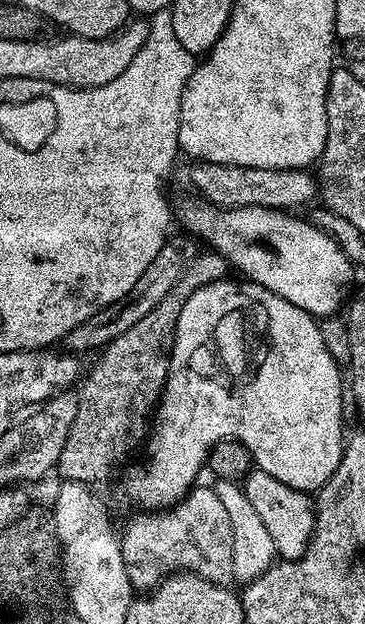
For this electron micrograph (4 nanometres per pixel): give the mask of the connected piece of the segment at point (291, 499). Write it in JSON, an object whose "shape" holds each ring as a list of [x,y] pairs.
{"shape":[[[252,468],[242,479],[241,485],[249,504],[253,504],[253,512],[257,512],[265,528],[269,528],[269,536],[273,536],[278,557],[283,560],[302,558],[315,532],[316,507],[312,495],[289,488],[289,484],[281,484],[281,480],[275,480],[269,476],[269,472],[258,468]]]}

